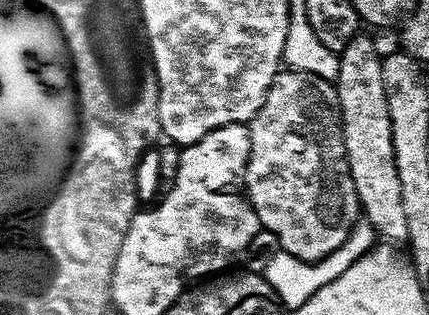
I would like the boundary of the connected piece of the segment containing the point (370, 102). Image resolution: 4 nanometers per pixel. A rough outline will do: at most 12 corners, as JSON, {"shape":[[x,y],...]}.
{"shape":[[358,32],[335,85],[360,209],[407,239],[382,51]]}

